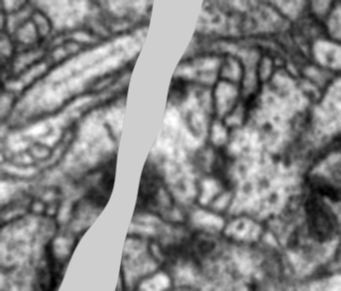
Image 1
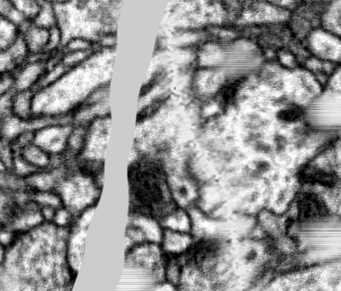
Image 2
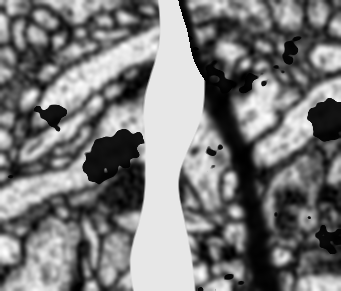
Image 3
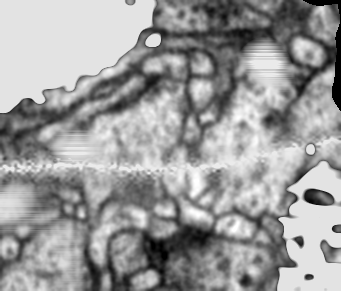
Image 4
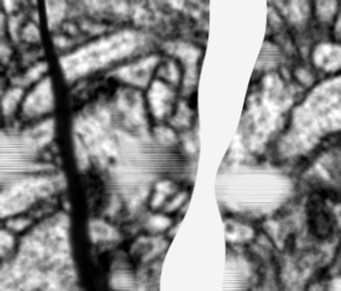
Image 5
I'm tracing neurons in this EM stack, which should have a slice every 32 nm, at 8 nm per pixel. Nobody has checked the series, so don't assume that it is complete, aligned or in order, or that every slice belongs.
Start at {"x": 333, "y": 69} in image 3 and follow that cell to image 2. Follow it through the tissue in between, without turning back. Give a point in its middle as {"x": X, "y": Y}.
{"x": 321, "y": 44}

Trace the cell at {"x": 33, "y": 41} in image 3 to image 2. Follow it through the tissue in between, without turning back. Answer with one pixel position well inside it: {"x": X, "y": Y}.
{"x": 37, "y": 38}

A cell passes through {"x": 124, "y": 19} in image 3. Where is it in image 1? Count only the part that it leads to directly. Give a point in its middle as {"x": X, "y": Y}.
{"x": 117, "y": 27}

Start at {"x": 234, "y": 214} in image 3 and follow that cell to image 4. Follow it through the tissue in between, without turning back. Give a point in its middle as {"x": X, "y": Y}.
{"x": 198, "y": 220}

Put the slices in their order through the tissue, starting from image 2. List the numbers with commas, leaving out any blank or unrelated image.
2, 4, 1, 5, 3

